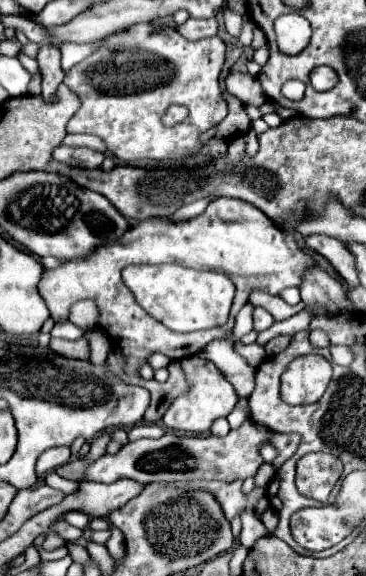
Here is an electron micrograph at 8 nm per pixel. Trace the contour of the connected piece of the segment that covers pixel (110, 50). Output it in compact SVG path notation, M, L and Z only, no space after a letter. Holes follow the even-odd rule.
M140 22L124 30L118 30L110 34L96 52L92 52L86 60L78 62L66 72L64 84L80 100L80 108L70 118L66 132L100 136L108 144L108 152L112 152L116 158L124 162L140 160L140 158L164 160L164 158L188 156L190 152L196 152L202 146L198 142L198 136L206 132L210 126L222 122L222 118L228 114L226 102L220 96L222 94L220 82L216 84L216 76L220 76L220 70L224 66L224 56L226 56L226 44L218 36L190 42L182 38L172 26L158 22ZM170 104L186 106L190 114L184 122L166 128L160 118Z

